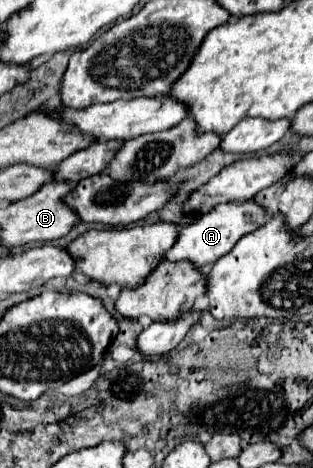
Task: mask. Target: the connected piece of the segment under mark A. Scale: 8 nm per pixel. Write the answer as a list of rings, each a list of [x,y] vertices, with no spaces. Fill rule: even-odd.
[[[255,199],[249,201],[241,201],[241,203],[221,203],[215,205],[211,211],[203,213],[195,223],[181,227],[177,243],[173,245],[171,251],[167,251],[167,259],[169,261],[191,261],[195,267],[205,267],[209,263],[215,263],[219,257],[223,257],[227,251],[231,251],[231,247],[247,233],[263,227],[263,223],[267,223],[269,213],[255,203]]]

